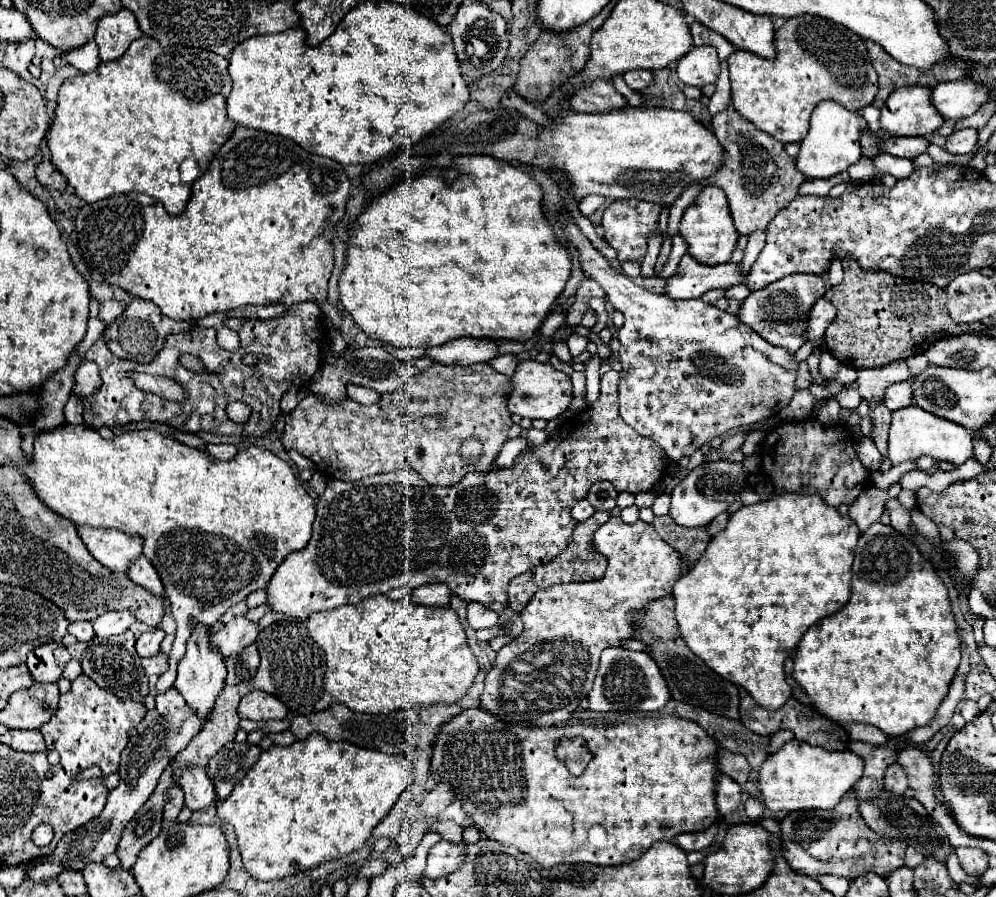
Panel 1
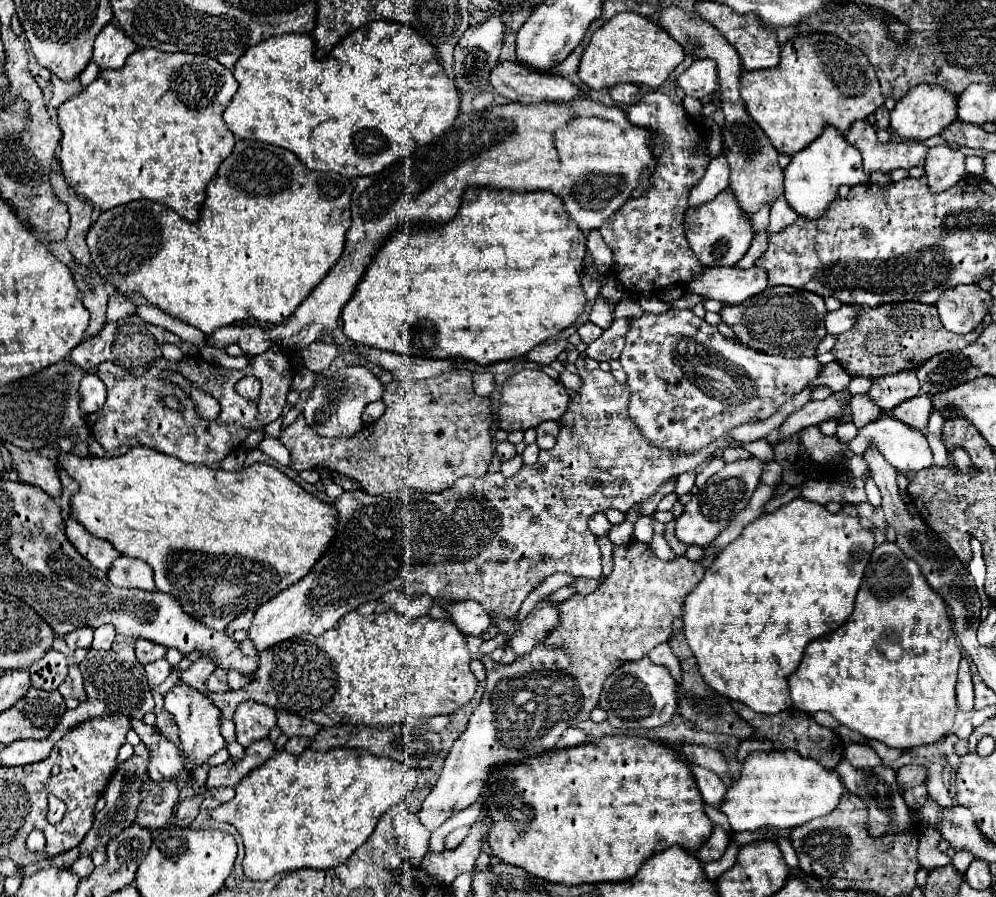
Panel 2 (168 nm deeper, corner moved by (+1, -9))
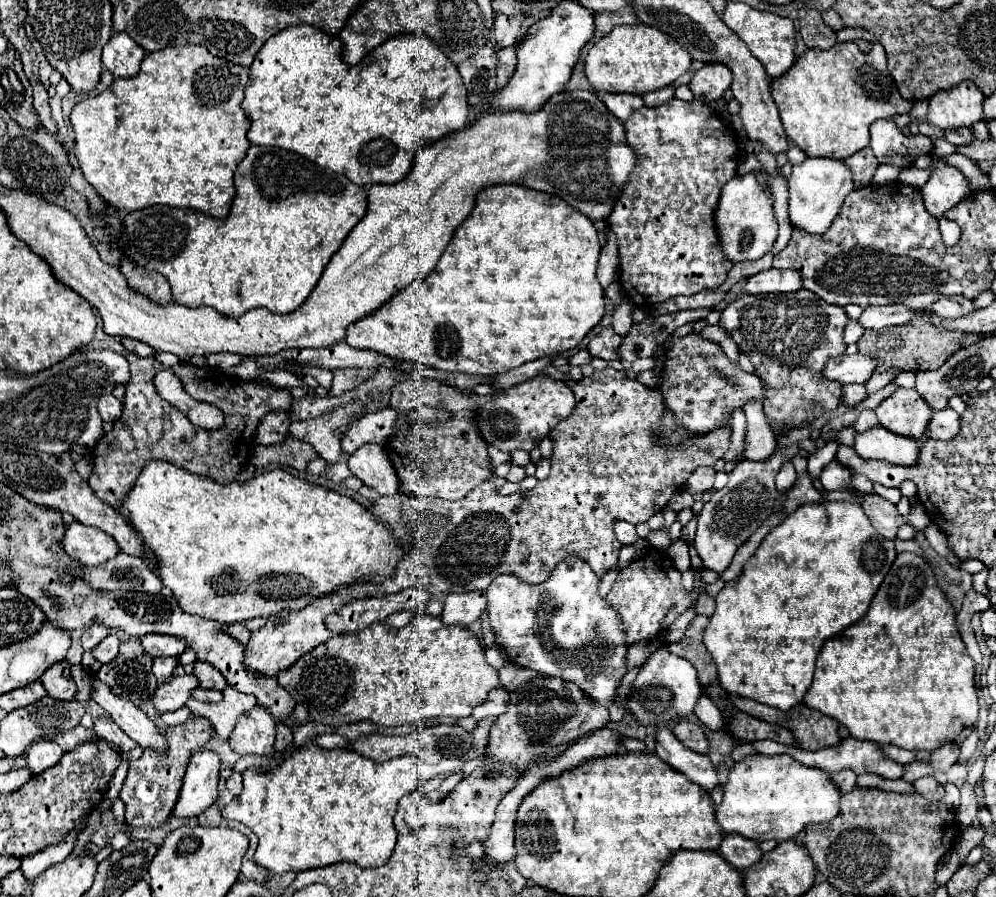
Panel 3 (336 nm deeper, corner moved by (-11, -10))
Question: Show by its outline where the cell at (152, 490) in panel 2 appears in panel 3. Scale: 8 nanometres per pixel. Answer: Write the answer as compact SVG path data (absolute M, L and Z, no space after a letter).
M152 461L146 465L146 471L142 471L132 487L132 491L128 493L122 509L120 509L128 521L132 521L134 529L144 537L146 547L154 551L156 559L158 559L158 575L164 583L164 587L168 587L172 591L172 595L176 597L176 601L180 601L182 609L186 613L192 615L200 615L204 619L214 619L218 623L234 623L234 621L248 621L252 617L270 617L276 615L284 609L288 611L298 611L304 609L310 601L320 599L330 595L336 589L354 585L354 583L382 583L386 577L392 577L398 561L402 561L404 553L406 553L406 545L402 545L390 527L386 527L382 521L378 521L364 505L356 503L354 499L340 495L336 491L324 489L320 485L302 481L282 469L274 469L270 473L262 473L252 477L250 481L242 483L230 483L230 485L218 485L212 483L208 477L198 477L192 473L186 473L184 469L178 469L176 465L170 465L166 461Z

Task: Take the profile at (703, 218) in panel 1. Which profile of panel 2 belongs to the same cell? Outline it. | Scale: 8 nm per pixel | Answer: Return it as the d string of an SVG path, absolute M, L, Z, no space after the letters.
M730 190L720 192L714 200L704 202L702 206L688 208L684 216L684 230L686 238L690 242L692 252L696 258L708 268L708 266L734 266L750 248L750 242L754 238L750 220L738 212L738 202L734 196L730 196Z

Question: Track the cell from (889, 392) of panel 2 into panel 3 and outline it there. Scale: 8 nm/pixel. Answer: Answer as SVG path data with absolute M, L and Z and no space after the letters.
M900 387L876 409L878 423L892 433L910 439L922 439L932 419L932 409L918 397L916 389Z

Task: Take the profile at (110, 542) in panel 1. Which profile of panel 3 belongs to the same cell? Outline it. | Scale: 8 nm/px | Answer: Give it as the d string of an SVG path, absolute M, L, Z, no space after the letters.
M72 521L66 527L62 547L68 557L80 561L82 565L102 565L102 561L116 557L120 551L108 533L102 533L102 529L88 527L78 521Z

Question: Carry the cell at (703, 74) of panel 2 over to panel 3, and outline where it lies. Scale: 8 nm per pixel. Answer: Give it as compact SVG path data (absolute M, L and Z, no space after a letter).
M706 63L700 71L694 73L692 81L688 83L690 91L694 93L694 99L702 103L712 103L722 99L724 91L732 83L732 73L722 63Z

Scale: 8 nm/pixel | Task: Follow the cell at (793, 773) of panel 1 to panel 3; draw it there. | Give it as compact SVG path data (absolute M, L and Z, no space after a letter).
M750 755L734 763L724 783L724 799L716 807L716 819L724 833L738 833L752 841L786 841L806 825L830 821L838 815L840 793L826 771L804 767L790 755Z

